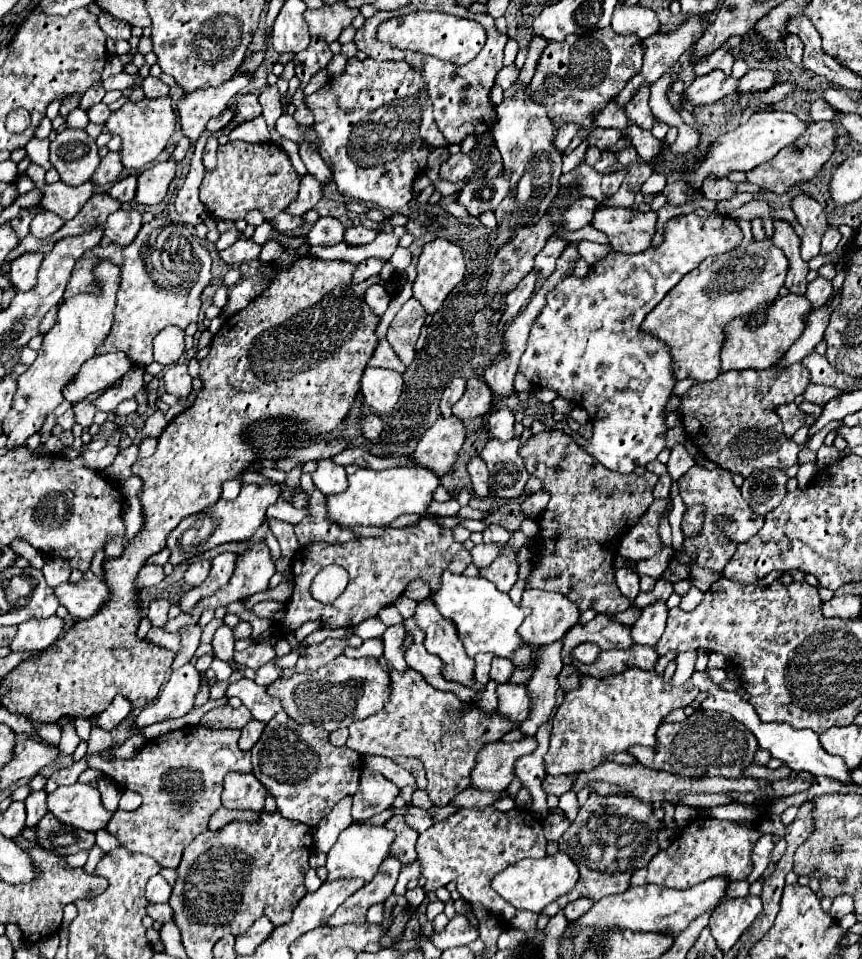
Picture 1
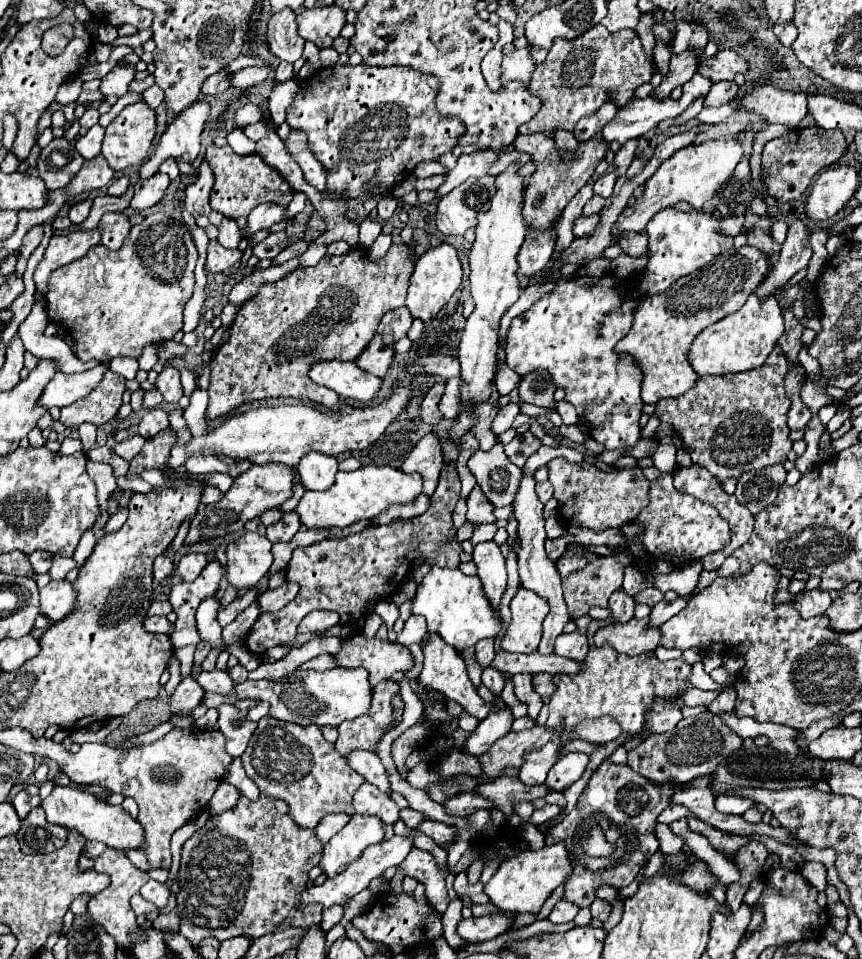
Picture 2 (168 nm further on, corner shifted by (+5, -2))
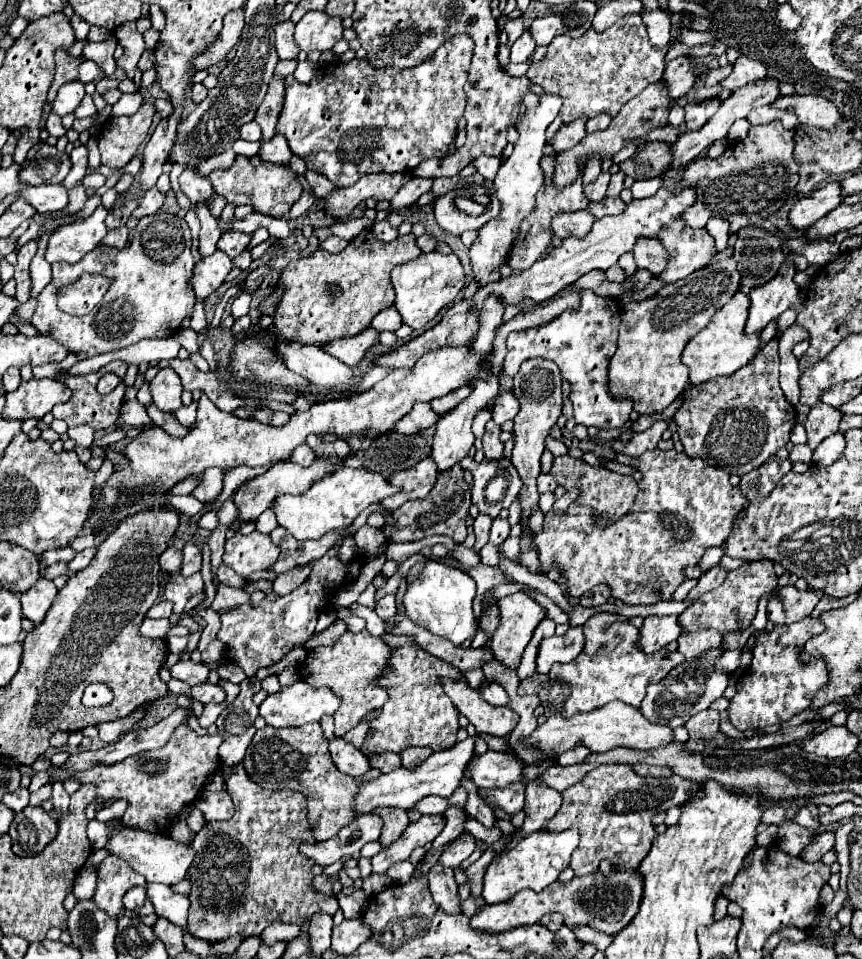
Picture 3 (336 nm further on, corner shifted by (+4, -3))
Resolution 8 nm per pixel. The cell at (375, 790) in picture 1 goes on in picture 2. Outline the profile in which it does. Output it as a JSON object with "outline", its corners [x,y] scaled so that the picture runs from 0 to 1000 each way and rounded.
{"outline":[[[427,815],[420,818],[411,828],[411,845],[413,849],[422,851],[441,851],[445,859],[459,859],[464,855],[464,843],[459,836]]]}

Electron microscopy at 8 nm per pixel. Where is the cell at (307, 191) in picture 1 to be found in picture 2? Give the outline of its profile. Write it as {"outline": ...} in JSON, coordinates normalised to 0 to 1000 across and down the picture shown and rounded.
{"outline":[[[309,211],[309,213],[302,213],[297,215],[290,225],[288,225],[288,236],[278,240],[281,248],[290,248],[292,244],[297,244],[299,240],[306,240],[306,238],[313,238],[316,234],[325,231],[327,225],[329,225],[332,217],[329,215],[320,215],[316,211]]]}

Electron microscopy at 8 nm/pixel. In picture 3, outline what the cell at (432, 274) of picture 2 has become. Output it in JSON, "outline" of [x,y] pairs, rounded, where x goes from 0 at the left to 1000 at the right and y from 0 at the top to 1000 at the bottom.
{"outline":[[[500,262],[500,264],[488,264],[484,270],[458,278],[458,283],[454,285],[454,295],[456,295],[458,308],[461,308],[458,322],[465,326],[468,337],[479,343],[488,343],[514,320],[526,316],[526,312],[539,297],[539,285],[537,285],[537,278],[528,264],[516,266],[509,262]]]}

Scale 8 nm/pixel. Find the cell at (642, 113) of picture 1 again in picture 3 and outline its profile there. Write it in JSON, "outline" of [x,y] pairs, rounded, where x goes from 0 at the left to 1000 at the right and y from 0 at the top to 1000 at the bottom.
{"outline":[[[723,178],[709,182],[709,191],[706,191],[706,197],[704,197],[704,203],[706,203],[706,205],[718,205],[718,201],[720,201],[723,195],[725,195],[725,185],[727,185],[727,182],[723,182]]]}

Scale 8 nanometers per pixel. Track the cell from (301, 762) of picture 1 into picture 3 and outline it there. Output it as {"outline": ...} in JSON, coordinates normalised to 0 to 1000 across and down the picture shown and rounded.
{"outline":[[[356,754],[352,758],[319,760],[307,756],[294,769],[291,779],[282,791],[287,808],[312,823],[338,823],[356,832],[356,853],[368,877],[379,877],[393,869],[396,862],[412,856],[412,831],[426,814],[416,814],[407,808],[398,808],[384,794],[379,771],[375,769],[370,754]]]}

